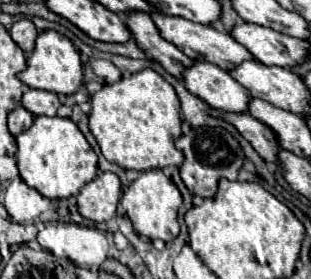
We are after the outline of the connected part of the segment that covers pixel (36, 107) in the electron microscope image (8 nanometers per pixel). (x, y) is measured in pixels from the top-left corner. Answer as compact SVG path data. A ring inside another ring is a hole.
M27 89L23 93L23 99L21 99L21 105L35 117L39 115L57 115L57 109L59 109L59 99L55 93L49 93L49 91L41 91L41 89Z

